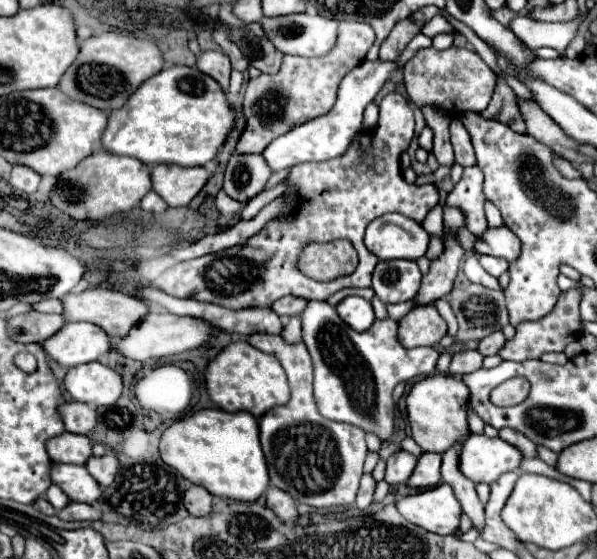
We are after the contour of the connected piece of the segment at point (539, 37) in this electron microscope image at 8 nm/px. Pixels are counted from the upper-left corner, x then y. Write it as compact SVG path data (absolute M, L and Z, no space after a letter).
M516 17L510 25L510 29L528 43L530 49L538 47L552 47L564 55L566 45L574 39L576 29L580 21L568 21L568 23L540 23L528 17Z

